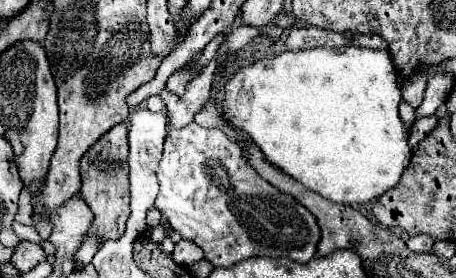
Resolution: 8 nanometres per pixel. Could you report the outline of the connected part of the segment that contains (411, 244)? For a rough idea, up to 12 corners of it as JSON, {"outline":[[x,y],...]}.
{"outline":[[414,235],[406,241],[414,253],[432,253],[430,235]]}

